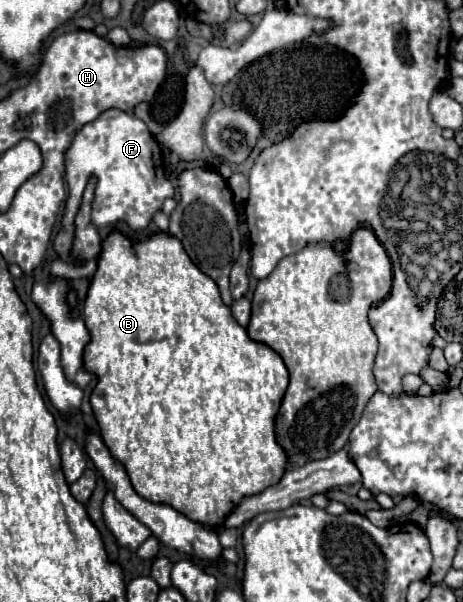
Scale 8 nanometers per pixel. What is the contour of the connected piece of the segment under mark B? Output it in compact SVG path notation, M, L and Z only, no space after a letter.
M116 231L110 233L108 239L104 239L98 269L92 277L92 283L84 301L84 321L92 337L84 351L84 365L86 365L86 371L96 373L98 377L98 385L90 397L90 403L92 403L96 421L100 425L102 441L110 449L112 457L126 467L126 473L138 495L142 495L144 499L152 503L166 503L178 513L186 515L190 521L216 529L216 525L220 525L220 521L224 521L224 517L228 517L228 513L232 513L232 509L244 497L250 497L252 493L262 493L266 487L276 485L276 481L280 481L280 477L284 475L288 467L288 457L276 441L274 419L278 415L282 397L288 387L288 369L274 349L270 349L264 343L252 341L248 337L246 329L240 327L238 321L232 317L230 307L222 303L218 285L190 261L190 257L184 253L176 237L168 233L156 233L148 237L146 241L132 243L122 233L116 233Z

